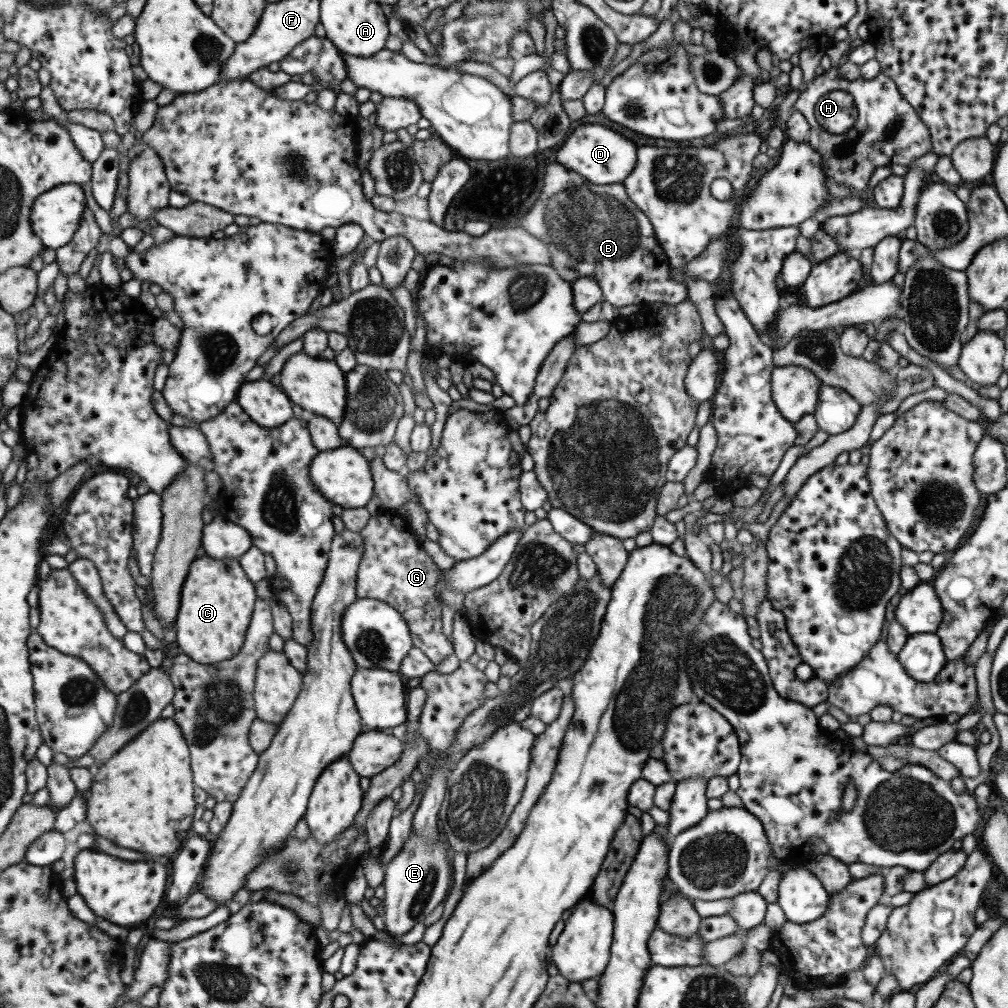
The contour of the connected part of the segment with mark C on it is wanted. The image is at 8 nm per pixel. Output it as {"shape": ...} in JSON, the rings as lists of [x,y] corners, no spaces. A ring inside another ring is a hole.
{"shape":[[[201,554],[193,562],[185,582],[176,620],[176,642],[185,655],[201,664],[228,661],[236,657],[243,645],[255,602],[253,584],[247,580],[237,559],[209,558]]]}

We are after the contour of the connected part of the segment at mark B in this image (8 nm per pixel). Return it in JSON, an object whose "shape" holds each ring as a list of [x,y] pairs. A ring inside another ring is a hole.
{"shape":[[[553,162],[545,168],[540,195],[521,218],[519,226],[547,245],[550,258],[548,265],[553,267],[563,280],[572,283],[581,277],[594,278],[602,290],[602,300],[613,307],[653,302],[677,305],[688,300],[686,286],[674,279],[666,254],[654,237],[651,223],[629,200],[621,183],[593,185],[579,174],[565,170],[561,164]]]}

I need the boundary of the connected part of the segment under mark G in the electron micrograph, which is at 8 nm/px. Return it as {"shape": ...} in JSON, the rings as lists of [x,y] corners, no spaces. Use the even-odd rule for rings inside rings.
{"shape":[[[385,508],[370,516],[367,525],[358,533],[363,539],[363,555],[357,568],[356,598],[378,600],[394,608],[408,625],[411,645],[435,666],[452,652],[441,623],[441,607],[436,589],[441,586],[442,571],[419,548],[415,534],[396,509]]]}

